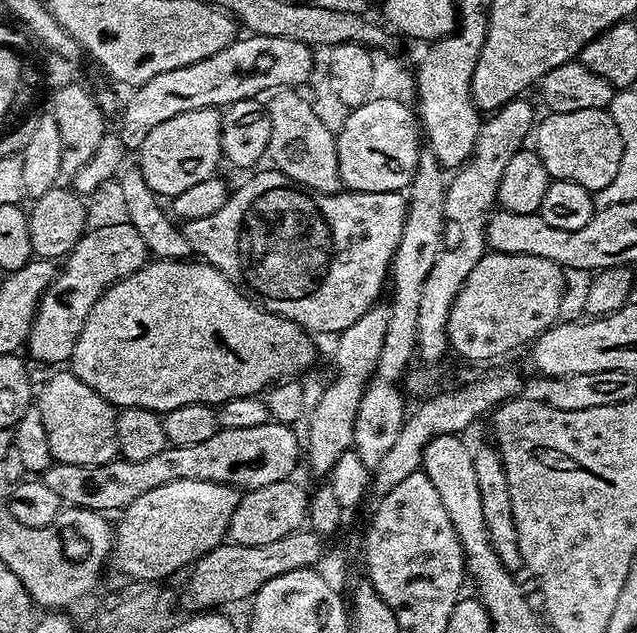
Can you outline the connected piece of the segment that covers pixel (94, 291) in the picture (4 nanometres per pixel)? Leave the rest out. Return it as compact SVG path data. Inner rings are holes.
M129 221L89 229L76 242L72 253L63 259L62 269L41 296L26 350L40 362L67 363L96 301L109 286L138 272L149 258L150 253L142 236Z

